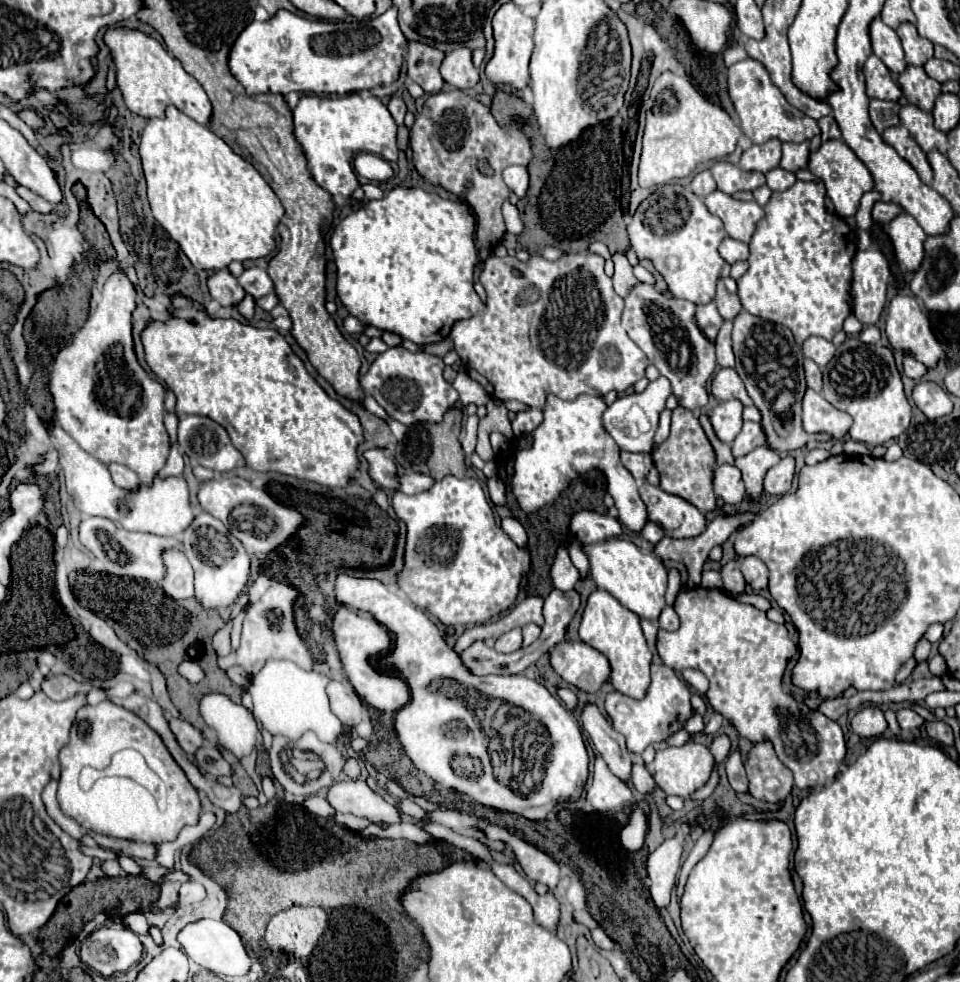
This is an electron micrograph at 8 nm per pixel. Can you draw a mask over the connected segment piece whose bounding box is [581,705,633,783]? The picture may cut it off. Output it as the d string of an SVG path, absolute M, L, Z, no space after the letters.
M587 705L583 709L581 717L583 717L585 731L589 733L597 751L609 765L611 773L617 775L623 783L627 783L631 779L633 763L631 763L629 751L625 747L625 737L607 723L607 719L601 715L601 711L595 705Z

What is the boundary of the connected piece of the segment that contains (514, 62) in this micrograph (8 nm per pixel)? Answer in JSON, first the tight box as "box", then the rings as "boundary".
{"box":[485,3,533,89],"boundary":[[[515,3],[503,5],[493,17],[495,55],[487,63],[485,73],[493,83],[509,83],[515,89],[523,89],[529,81],[529,57],[533,51],[533,19],[527,17]]]}

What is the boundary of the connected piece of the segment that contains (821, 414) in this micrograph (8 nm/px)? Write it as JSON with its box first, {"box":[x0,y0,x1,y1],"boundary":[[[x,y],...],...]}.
{"box":[803,389,851,439],"boundary":[[[807,389],[803,397],[803,429],[807,433],[831,433],[835,439],[843,439],[851,423],[849,413],[835,409],[821,393]]]}

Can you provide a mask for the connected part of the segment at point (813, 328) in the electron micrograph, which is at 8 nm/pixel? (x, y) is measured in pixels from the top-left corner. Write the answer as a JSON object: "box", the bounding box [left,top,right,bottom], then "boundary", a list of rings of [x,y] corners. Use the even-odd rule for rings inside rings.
{"box":[737,181,857,347],"boundary":[[[797,181],[787,191],[775,191],[763,209],[765,215],[761,221],[757,221],[757,229],[749,241],[749,269],[743,277],[737,279],[737,293],[743,309],[747,313],[789,327],[799,347],[811,335],[819,335],[831,341],[833,335],[843,329],[843,321],[847,319],[847,315],[853,313],[851,261],[857,253],[855,229],[851,229],[843,217],[835,213],[831,215],[827,211],[823,181]]]}

